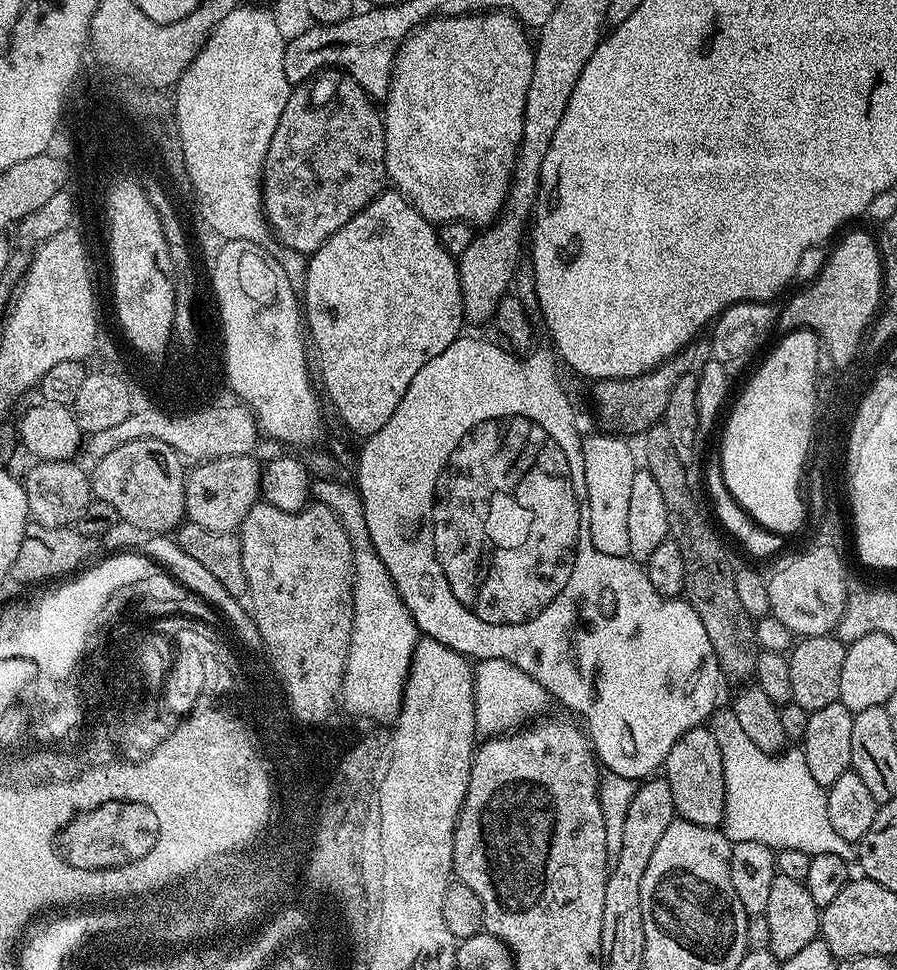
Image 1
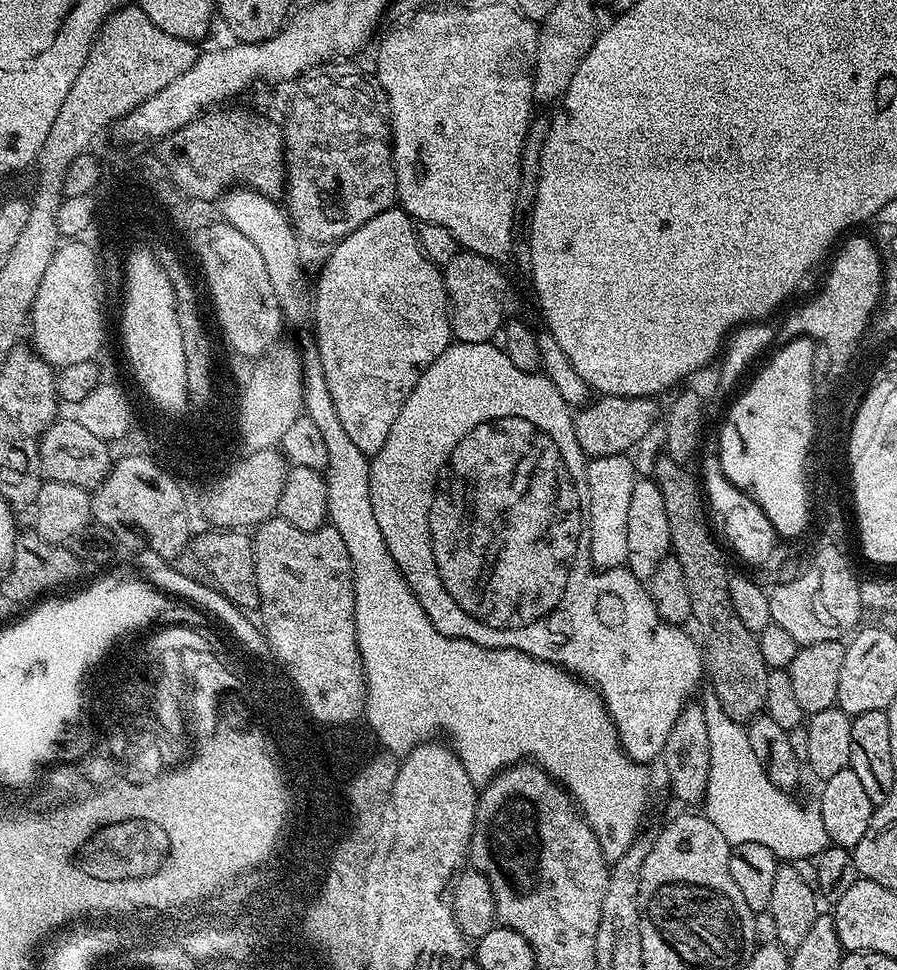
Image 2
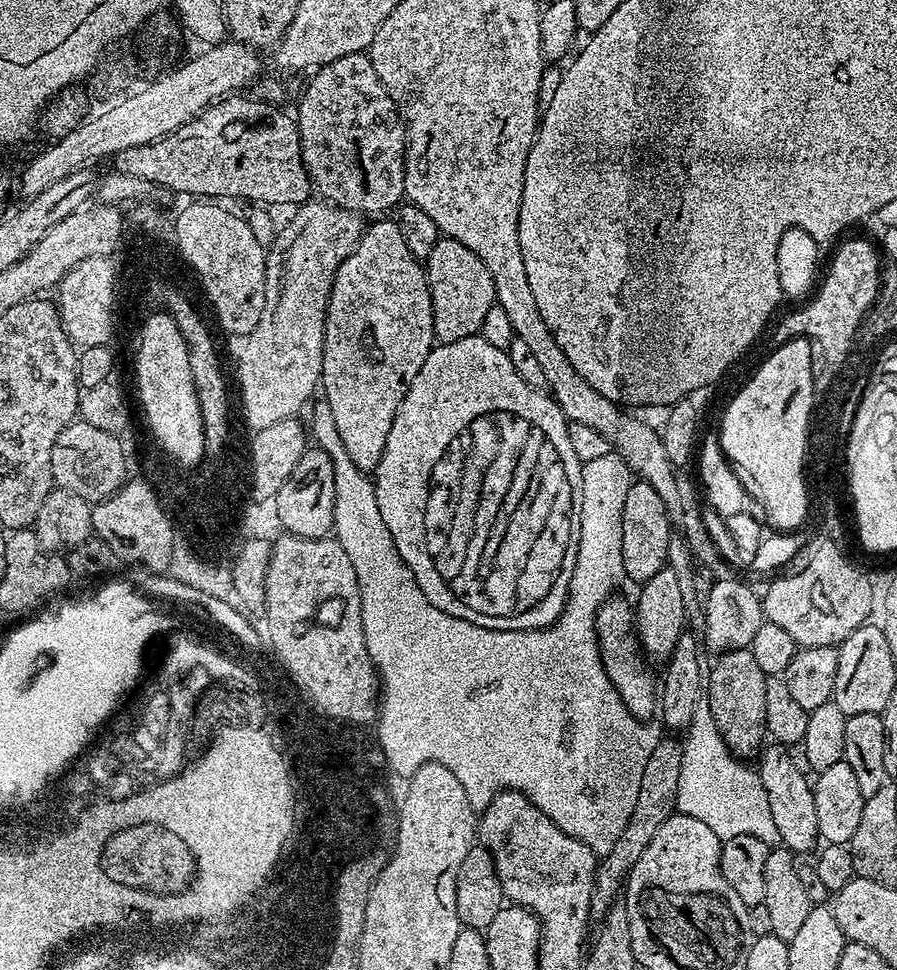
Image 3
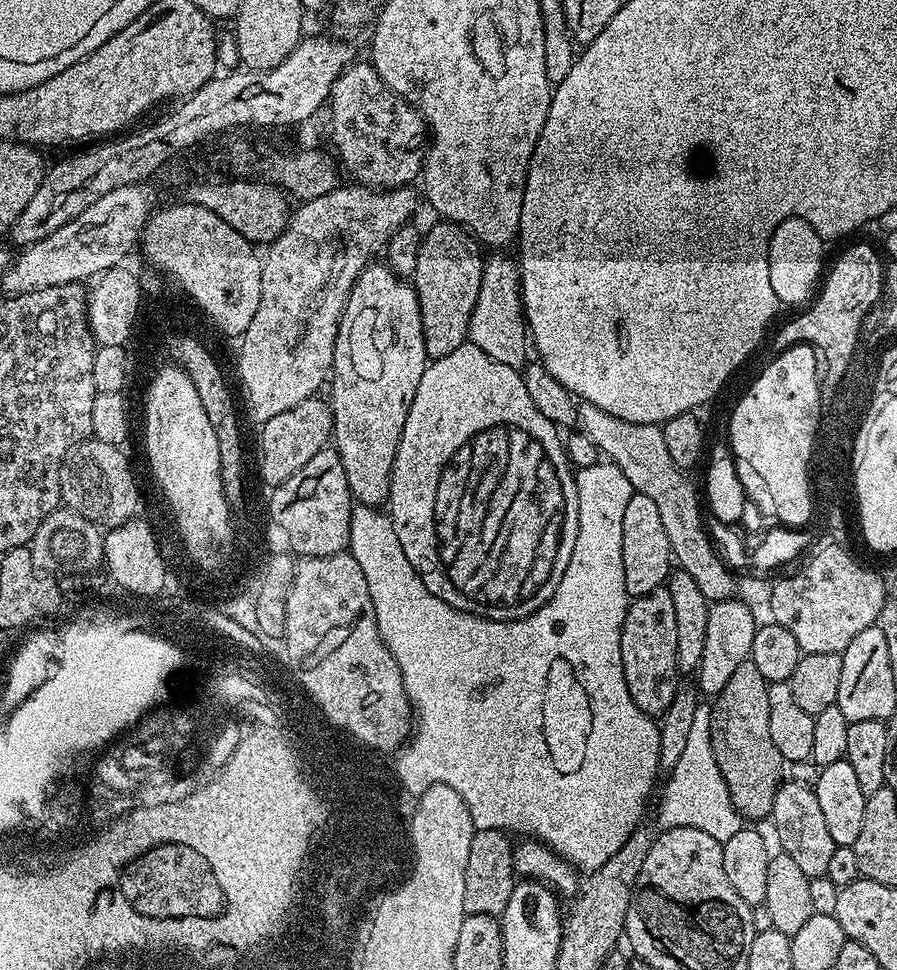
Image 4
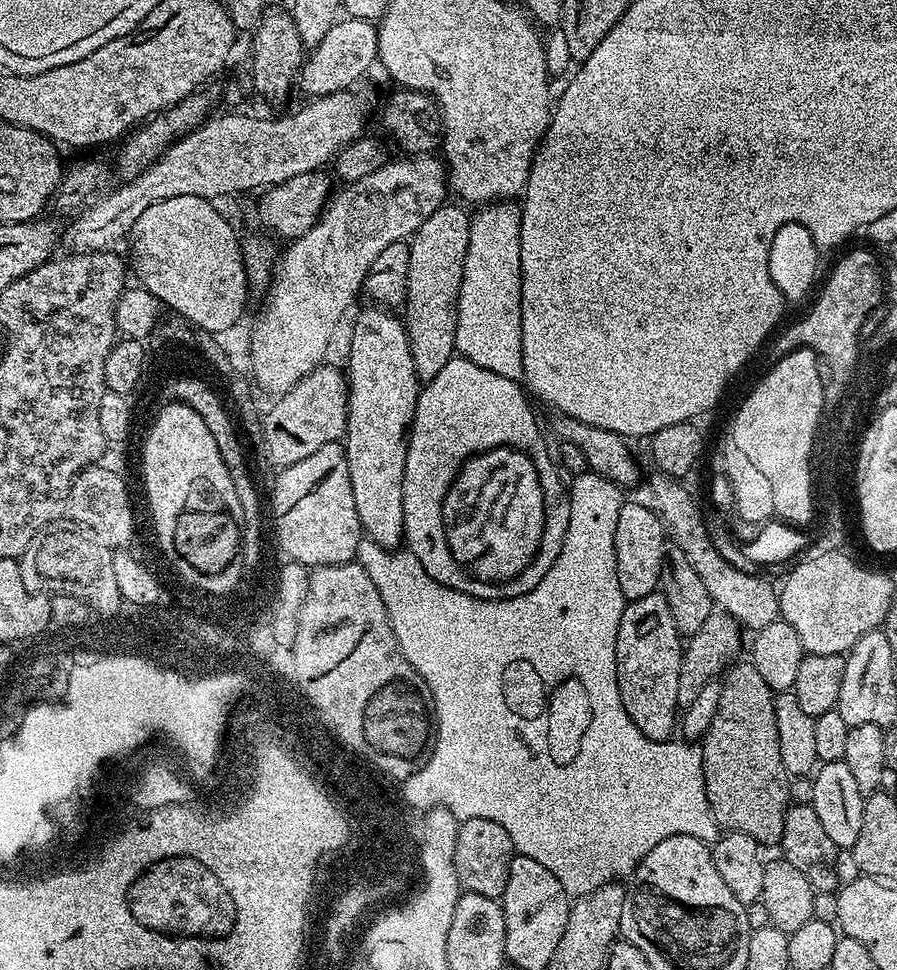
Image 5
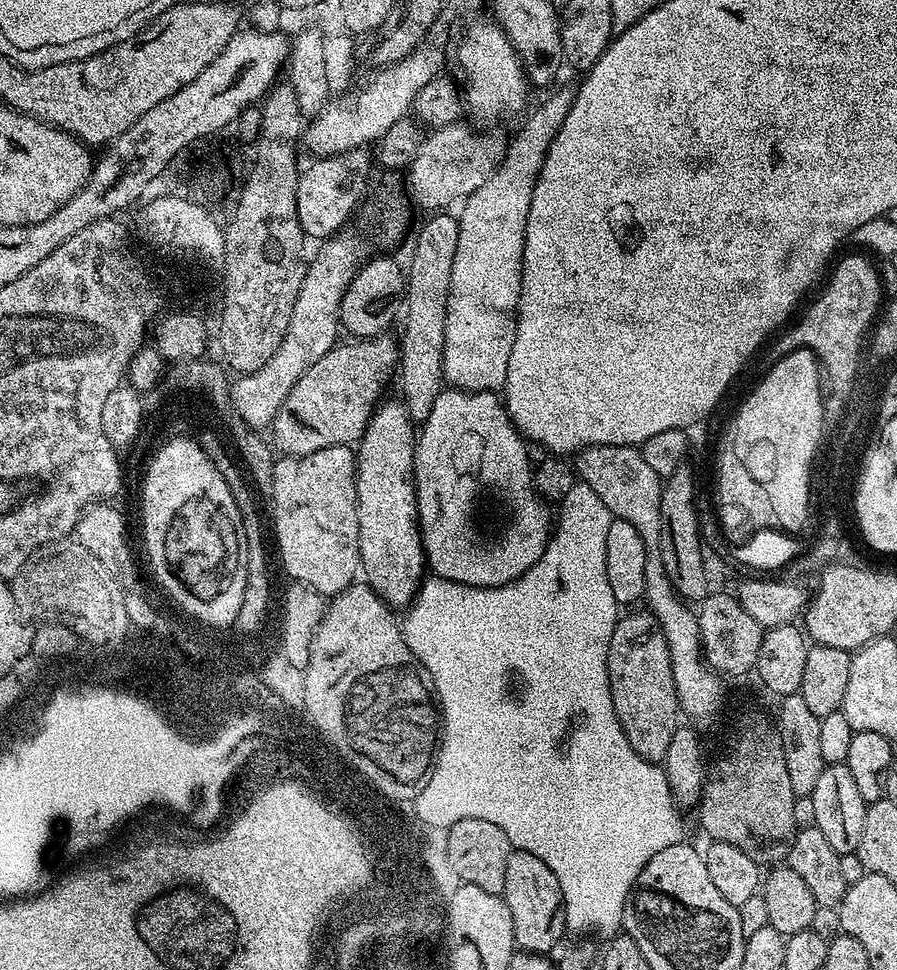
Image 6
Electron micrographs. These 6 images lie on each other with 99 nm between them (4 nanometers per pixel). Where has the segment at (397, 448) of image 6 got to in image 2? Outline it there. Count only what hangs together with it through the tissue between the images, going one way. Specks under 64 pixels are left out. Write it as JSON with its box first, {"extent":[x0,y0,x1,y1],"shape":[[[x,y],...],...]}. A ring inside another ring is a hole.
{"extent":[314,206,453,457],"shape":[[[393,206],[382,214],[370,218],[358,230],[354,230],[343,240],[336,241],[332,252],[328,256],[328,261],[324,264],[324,269],[320,272],[320,277],[316,280],[316,296],[314,292],[314,320],[316,316],[316,337],[314,343],[316,349],[320,351],[322,358],[322,370],[326,370],[326,386],[330,386],[330,398],[334,398],[334,406],[338,410],[338,418],[342,421],[342,426],[346,430],[348,437],[358,445],[358,450],[366,457],[373,457],[386,446],[386,438],[390,434],[390,426],[394,426],[394,418],[398,418],[398,410],[410,398],[410,390],[418,382],[418,378],[428,368],[432,361],[441,356],[453,343],[452,322],[450,319],[450,309],[448,307],[448,291],[444,285],[443,271],[422,250],[422,246],[416,237],[417,225],[411,216],[404,211],[403,207]]]}

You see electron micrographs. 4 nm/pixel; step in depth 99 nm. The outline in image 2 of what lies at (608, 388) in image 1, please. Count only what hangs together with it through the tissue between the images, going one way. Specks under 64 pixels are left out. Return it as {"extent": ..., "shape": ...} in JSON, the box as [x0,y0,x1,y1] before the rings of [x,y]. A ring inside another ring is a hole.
{"extent":[572,395,658,457],"shape":[[[601,395],[590,403],[583,405],[574,415],[572,425],[579,448],[585,457],[610,457],[623,455],[628,449],[642,441],[650,432],[658,414],[657,401],[653,397],[606,396]]]}

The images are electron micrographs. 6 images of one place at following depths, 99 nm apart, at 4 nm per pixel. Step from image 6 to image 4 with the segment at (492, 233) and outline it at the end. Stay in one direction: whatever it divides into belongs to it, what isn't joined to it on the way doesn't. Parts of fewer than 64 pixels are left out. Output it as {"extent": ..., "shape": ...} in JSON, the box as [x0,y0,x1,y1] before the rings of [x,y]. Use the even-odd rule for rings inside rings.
{"extent":[468,256,530,369],"shape":[[[488,256],[482,270],[482,286],[478,286],[478,302],[474,302],[474,314],[470,314],[468,340],[478,350],[486,350],[494,362],[502,362],[502,366],[523,369],[530,360],[530,333],[524,318],[524,302],[520,291],[520,269],[517,261],[508,256]]]}

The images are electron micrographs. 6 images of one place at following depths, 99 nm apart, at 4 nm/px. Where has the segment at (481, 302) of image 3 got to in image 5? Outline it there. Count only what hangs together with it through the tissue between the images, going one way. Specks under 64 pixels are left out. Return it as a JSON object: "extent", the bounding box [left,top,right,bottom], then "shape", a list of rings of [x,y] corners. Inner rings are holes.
{"extent":[402,202,472,382],"shape":[[[446,202],[434,210],[434,214],[430,214],[430,218],[412,233],[408,244],[410,278],[402,305],[402,319],[408,330],[414,370],[422,382],[435,378],[438,370],[442,370],[456,352],[458,300],[472,225],[472,216],[464,213],[459,203],[456,204]]]}

